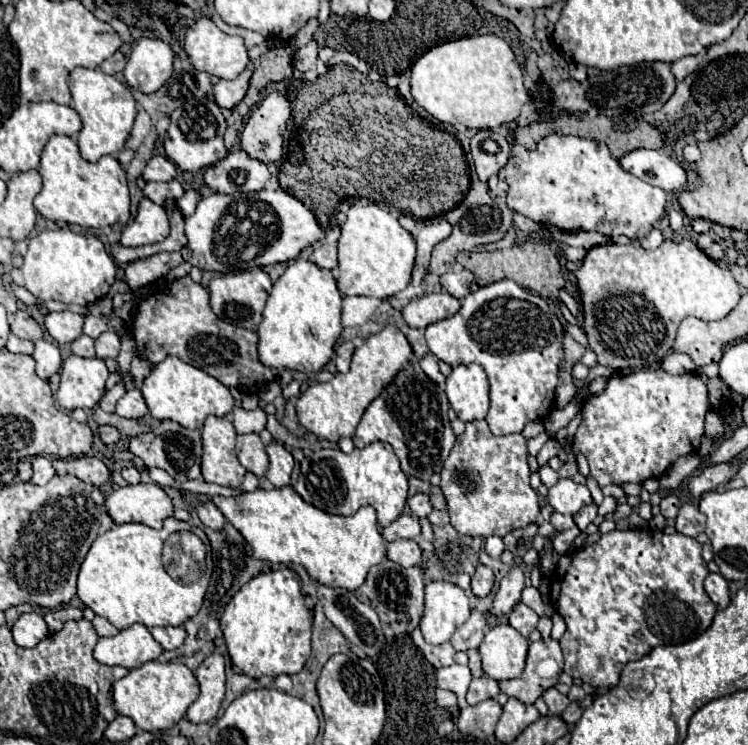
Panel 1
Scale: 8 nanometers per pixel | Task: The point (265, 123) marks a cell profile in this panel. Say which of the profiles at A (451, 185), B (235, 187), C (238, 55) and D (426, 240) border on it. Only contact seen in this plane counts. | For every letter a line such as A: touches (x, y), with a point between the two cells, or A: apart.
A: touches (291, 110)
B: touches (251, 155)
C: apart
D: apart

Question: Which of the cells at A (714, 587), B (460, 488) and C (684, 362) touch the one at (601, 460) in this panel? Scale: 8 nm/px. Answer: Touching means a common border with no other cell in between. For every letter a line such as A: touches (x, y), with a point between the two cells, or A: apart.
A: apart
B: apart
C: touches (676, 374)

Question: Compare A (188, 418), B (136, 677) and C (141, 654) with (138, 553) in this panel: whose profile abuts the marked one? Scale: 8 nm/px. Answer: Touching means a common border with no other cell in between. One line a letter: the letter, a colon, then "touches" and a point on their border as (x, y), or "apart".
A: apart
B: apart
C: touches (135, 623)

